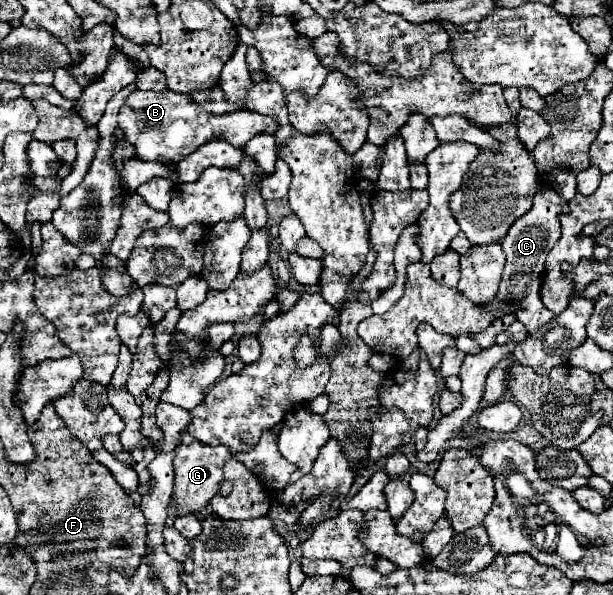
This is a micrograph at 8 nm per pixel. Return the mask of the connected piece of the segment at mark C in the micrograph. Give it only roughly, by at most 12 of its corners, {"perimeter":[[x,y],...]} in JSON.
{"perimeter":[[552,187],[502,239],[498,299],[534,335],[556,317],[540,299],[544,261],[560,239]]}

